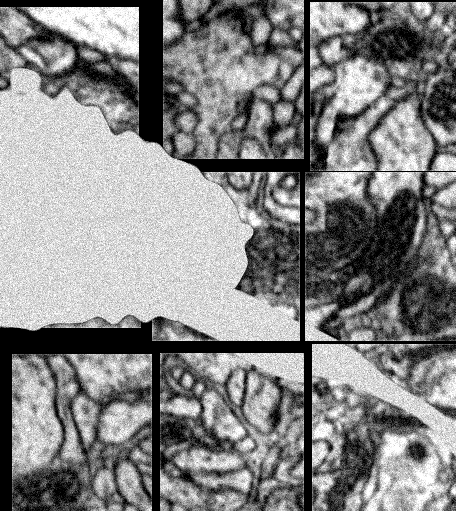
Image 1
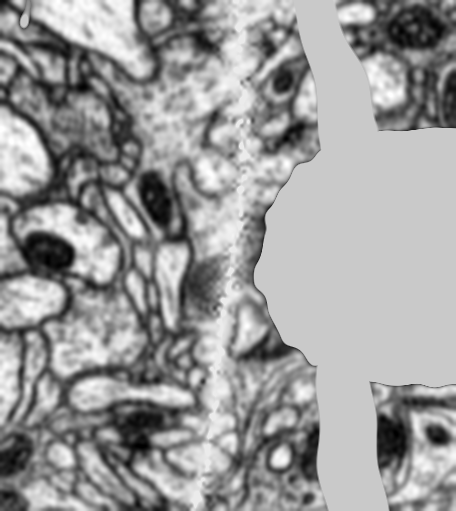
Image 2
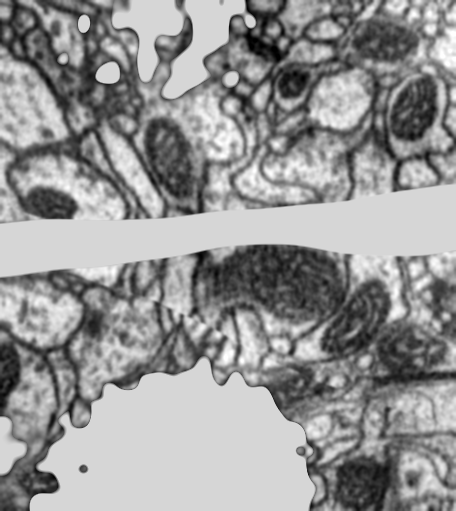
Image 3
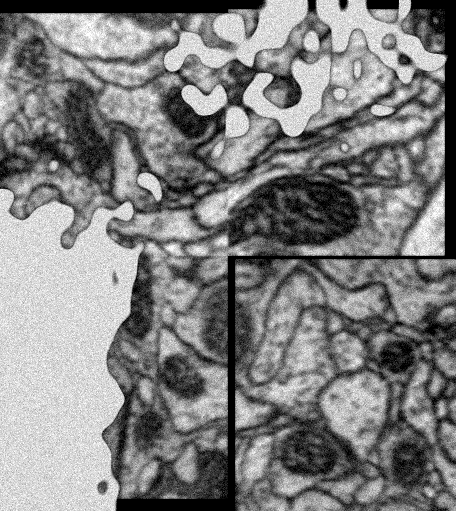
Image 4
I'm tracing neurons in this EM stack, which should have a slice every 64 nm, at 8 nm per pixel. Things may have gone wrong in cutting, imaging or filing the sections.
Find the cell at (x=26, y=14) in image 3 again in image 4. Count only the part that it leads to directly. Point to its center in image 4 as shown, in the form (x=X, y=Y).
(x=430, y=92)

